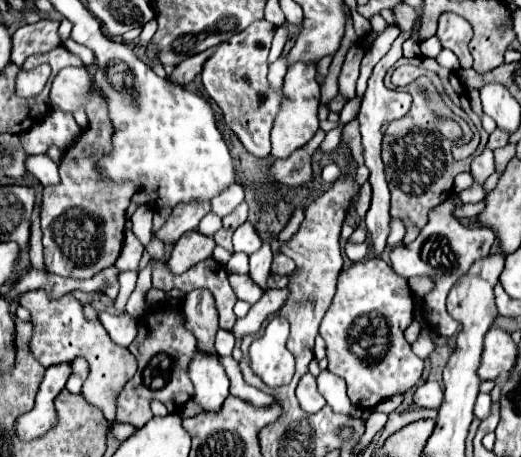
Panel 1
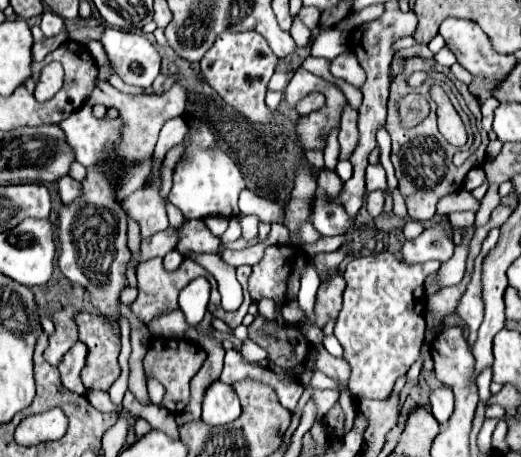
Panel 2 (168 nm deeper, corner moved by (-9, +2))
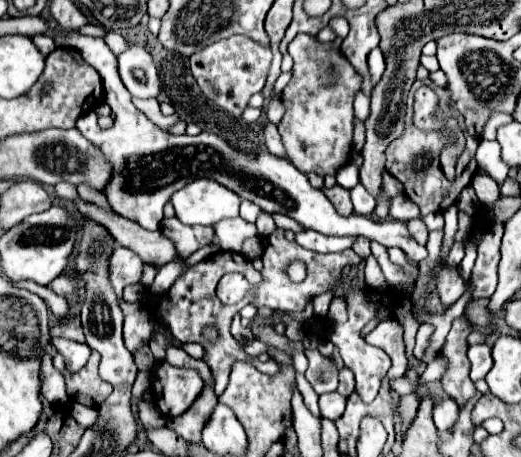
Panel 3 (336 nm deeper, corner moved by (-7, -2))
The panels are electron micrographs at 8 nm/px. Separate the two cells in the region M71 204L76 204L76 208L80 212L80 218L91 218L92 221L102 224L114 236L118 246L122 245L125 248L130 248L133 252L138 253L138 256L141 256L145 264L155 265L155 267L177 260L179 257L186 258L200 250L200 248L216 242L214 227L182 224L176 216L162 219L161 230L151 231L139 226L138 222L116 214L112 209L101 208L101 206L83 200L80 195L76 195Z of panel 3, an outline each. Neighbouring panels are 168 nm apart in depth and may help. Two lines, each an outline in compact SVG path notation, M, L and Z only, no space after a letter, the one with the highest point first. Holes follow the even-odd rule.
M76 195L71 204L76 204L76 208L78 208L78 212L80 212L80 218L91 218L92 221L102 224L102 226L106 227L114 236L118 246L122 245L125 248L130 248L133 252L138 253L138 256L141 256L145 264L159 267L166 264L166 262L179 259L177 245L174 245L173 240L170 240L170 237L166 237L165 233L161 230L145 230L142 226L138 225L138 222L124 218L123 216L120 216L120 214L113 212L112 209L101 208L101 206L92 202L87 202L86 200L83 200L80 195Z
M176 216L162 219L161 231L177 245L181 258L186 258L200 248L216 242L214 227L182 224Z

